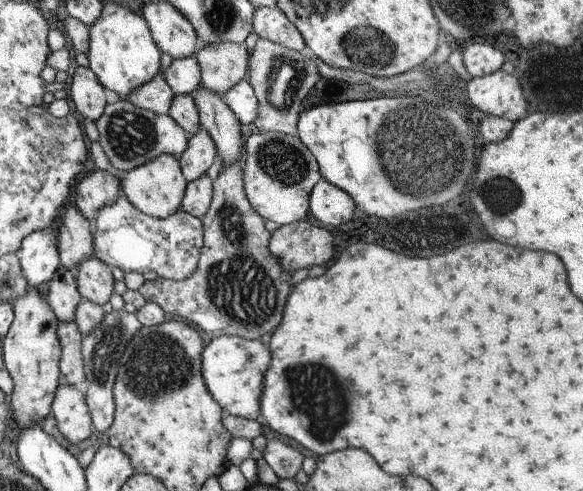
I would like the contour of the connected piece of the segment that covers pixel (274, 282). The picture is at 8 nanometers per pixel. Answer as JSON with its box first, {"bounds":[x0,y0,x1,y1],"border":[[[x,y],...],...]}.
{"bounds":[138,161,294,340],"border":[[[238,161],[222,165],[213,183],[213,201],[210,209],[201,218],[204,244],[194,274],[184,280],[145,280],[138,290],[147,302],[157,303],[167,317],[184,319],[209,336],[230,335],[254,340],[261,338],[265,333],[271,334],[280,325],[290,292],[293,290],[289,283],[294,271],[284,270],[279,258],[270,251],[270,239],[273,235],[265,228],[266,220],[250,204],[246,195],[245,180],[242,178],[245,178],[245,171]]]}

